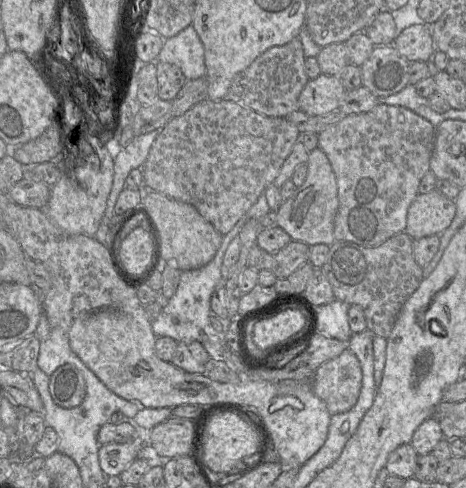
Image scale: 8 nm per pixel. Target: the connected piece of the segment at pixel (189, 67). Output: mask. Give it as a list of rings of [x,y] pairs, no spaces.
[[[192,25],[177,35],[164,39],[157,61],[178,66],[187,80],[206,75],[204,45]]]

